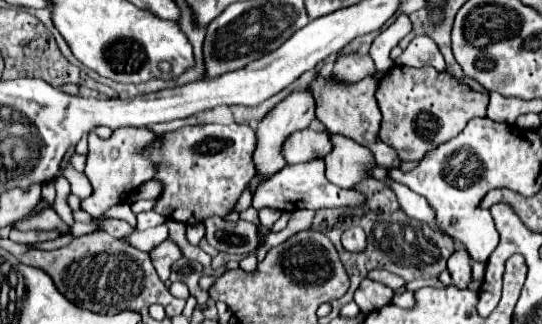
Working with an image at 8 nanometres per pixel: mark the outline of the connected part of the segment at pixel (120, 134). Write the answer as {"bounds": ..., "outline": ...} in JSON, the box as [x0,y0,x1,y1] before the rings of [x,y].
{"bounds":[81,127,159,217],"outline":[[[121,127],[113,131],[111,139],[101,139],[95,133],[89,135],[89,153],[87,153],[87,167],[85,175],[93,185],[93,195],[81,201],[81,209],[87,211],[91,217],[99,217],[109,207],[123,203],[133,191],[137,191],[145,181],[153,179],[157,173],[157,163],[145,157],[145,147],[157,141],[159,135],[147,127]]]}

